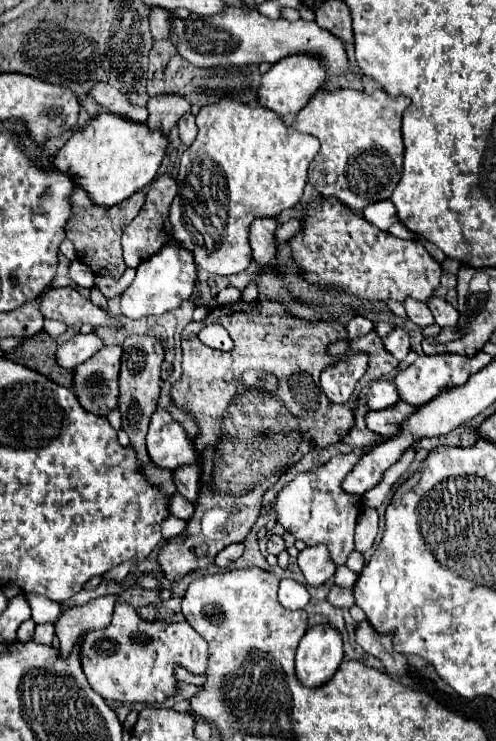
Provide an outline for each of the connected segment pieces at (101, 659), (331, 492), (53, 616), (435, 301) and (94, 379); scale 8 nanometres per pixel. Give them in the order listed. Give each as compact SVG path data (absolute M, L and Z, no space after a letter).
M126 602L116 604L108 628L84 632L78 648L80 664L92 690L104 700L120 704L164 702L174 694L174 664L182 664L192 674L202 674L208 662L208 644L188 622L146 622Z
M348 452L338 454L330 462L316 466L310 472L298 474L284 490L274 498L276 522L290 532L296 540L304 540L306 546L324 544L330 550L330 556L336 566L342 566L348 554L354 550L354 524L362 510L362 500L356 494L348 494L342 488L342 480L352 472L358 464L360 454Z
M28 594L30 602L32 602L32 620L36 624L44 624L44 622L56 622L62 614L60 610L60 604L58 602L52 602L44 596L36 596L36 594Z
M434 296L428 300L428 306L440 328L456 328L458 326L458 312L446 300Z
M104 346L104 350L98 350L88 362L76 368L74 394L86 410L106 416L118 404L120 356L120 346Z

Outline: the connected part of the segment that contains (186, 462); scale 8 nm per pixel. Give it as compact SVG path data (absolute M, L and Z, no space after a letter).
M156 408L146 434L146 446L152 462L160 468L176 470L180 466L194 466L202 462L202 452L196 450L194 440L188 440L186 430L172 418L166 408Z

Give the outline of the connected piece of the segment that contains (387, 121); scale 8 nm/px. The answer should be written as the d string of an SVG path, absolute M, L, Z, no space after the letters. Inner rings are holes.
M320 90L314 98L298 112L292 122L292 128L304 134L312 134L320 140L320 152L310 162L308 182L322 196L336 196L352 210L364 210L368 204L386 200L392 196L400 174L402 174L402 154L404 144L400 138L400 122L404 110L410 106L408 98L390 98L382 90L374 90L372 94L358 90Z

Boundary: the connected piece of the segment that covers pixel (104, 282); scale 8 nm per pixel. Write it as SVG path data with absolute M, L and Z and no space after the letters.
M127 268L119 280L113 280L106 276L96 276L95 286L107 298L111 299L120 296L135 278L136 269Z

